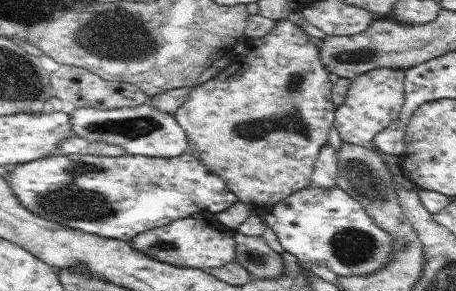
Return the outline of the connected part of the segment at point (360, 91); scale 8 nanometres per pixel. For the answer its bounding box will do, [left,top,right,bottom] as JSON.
[333,69,407,148]

